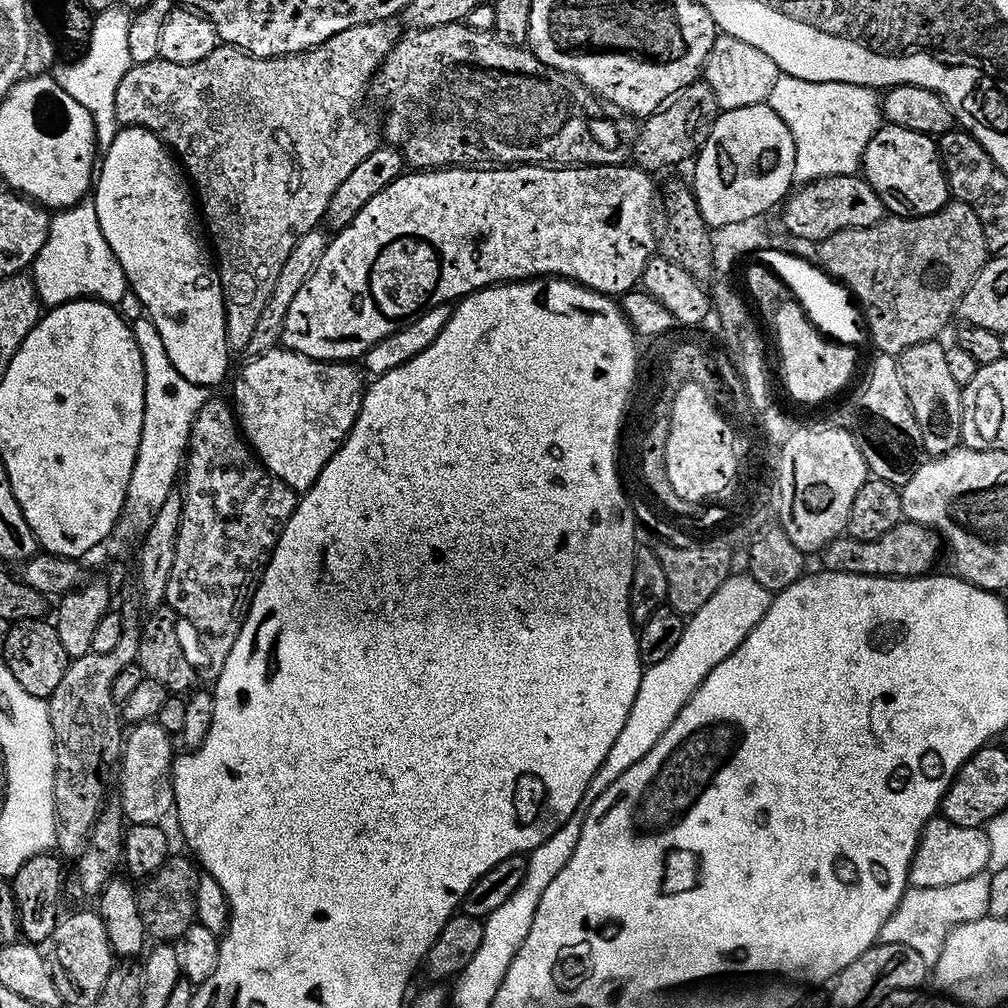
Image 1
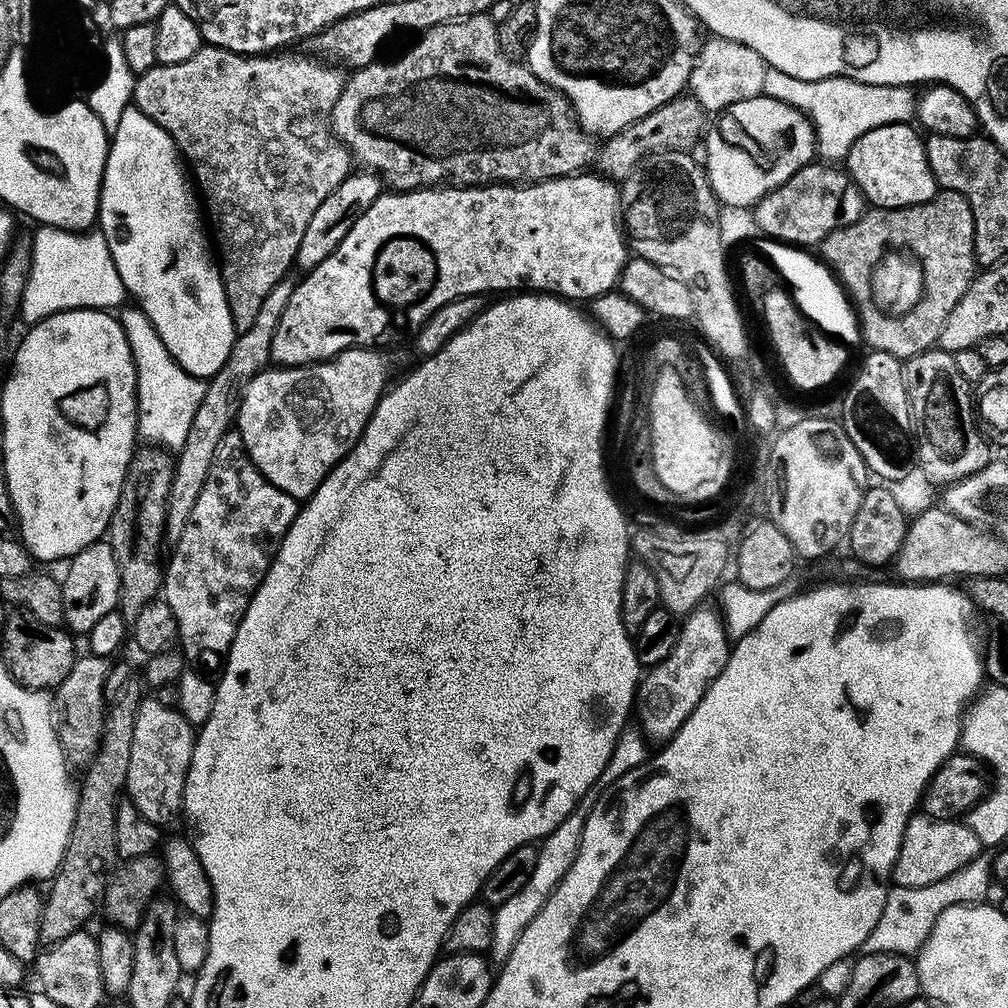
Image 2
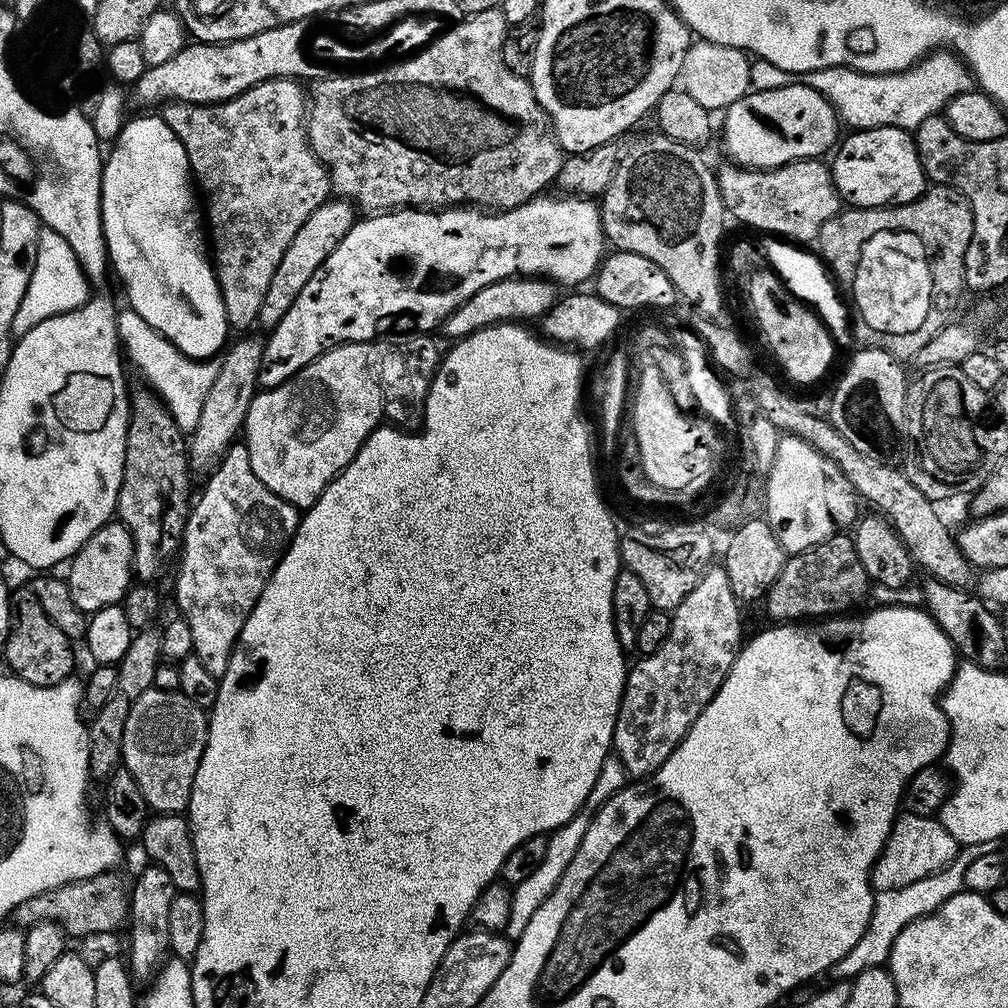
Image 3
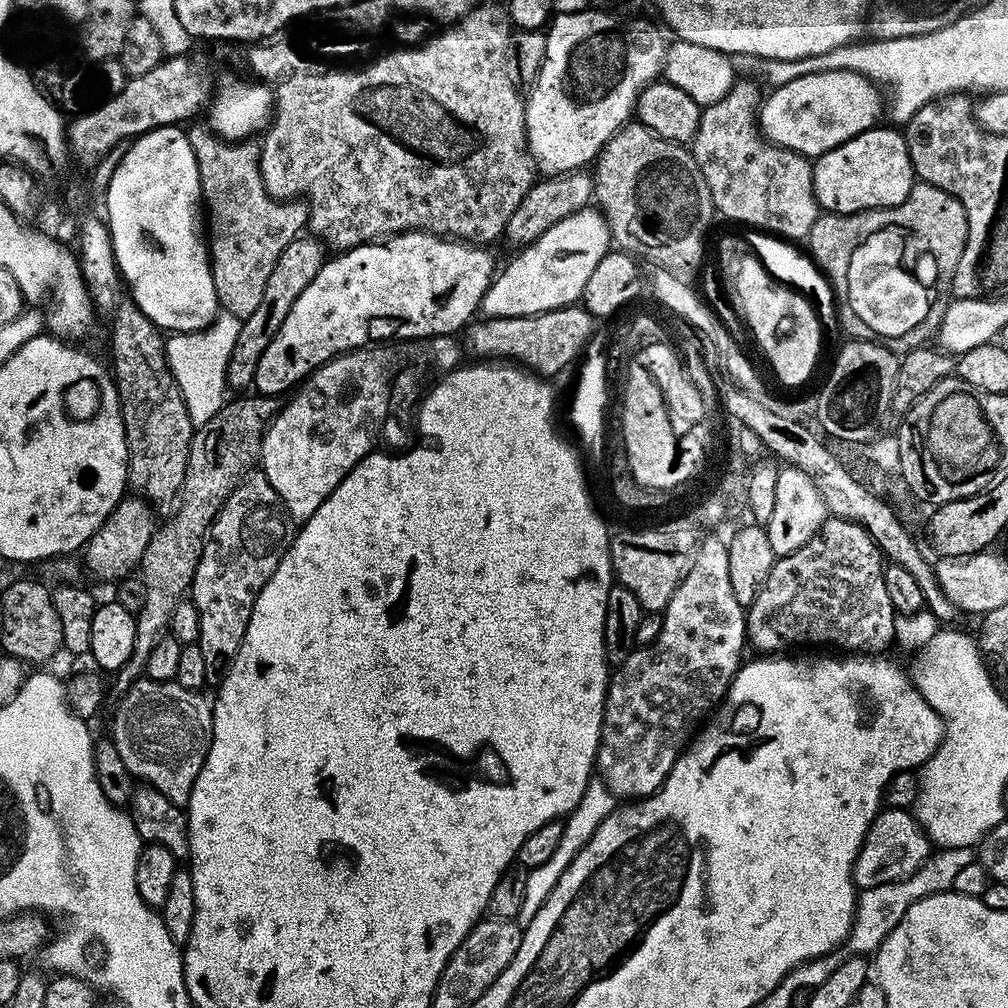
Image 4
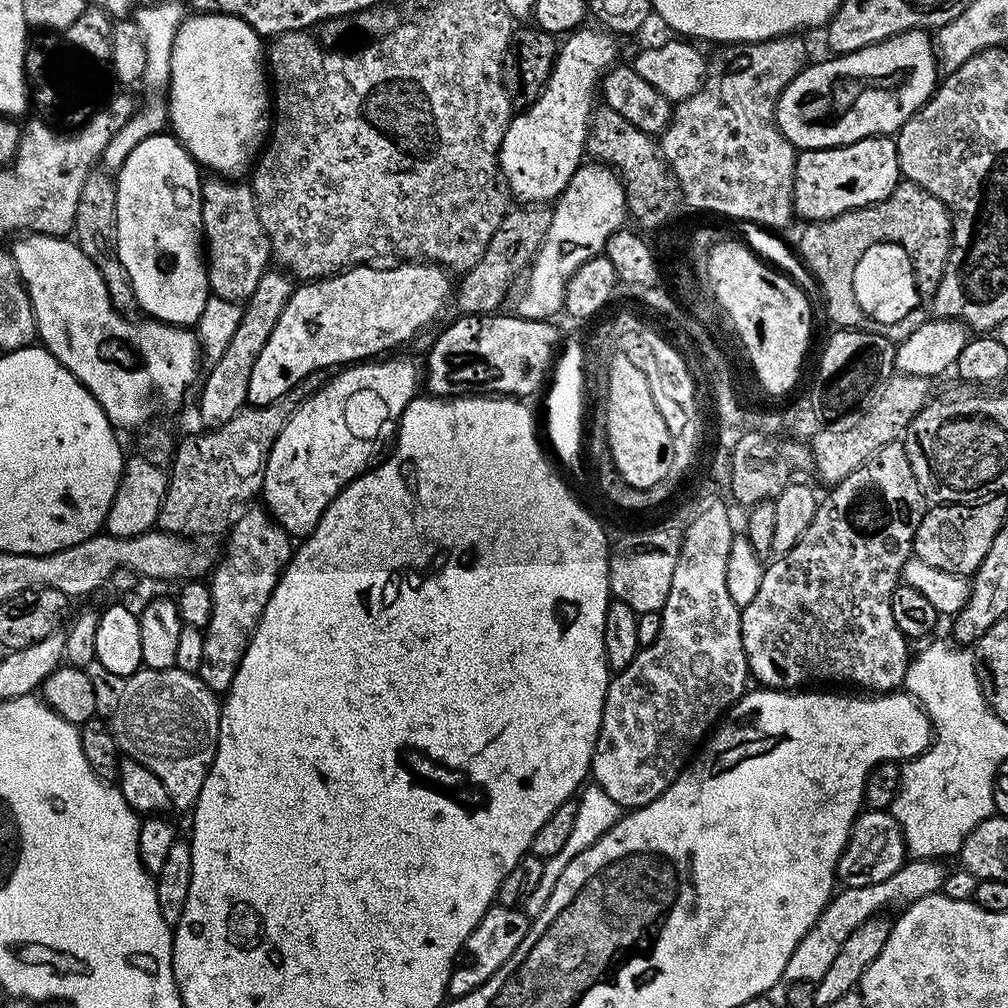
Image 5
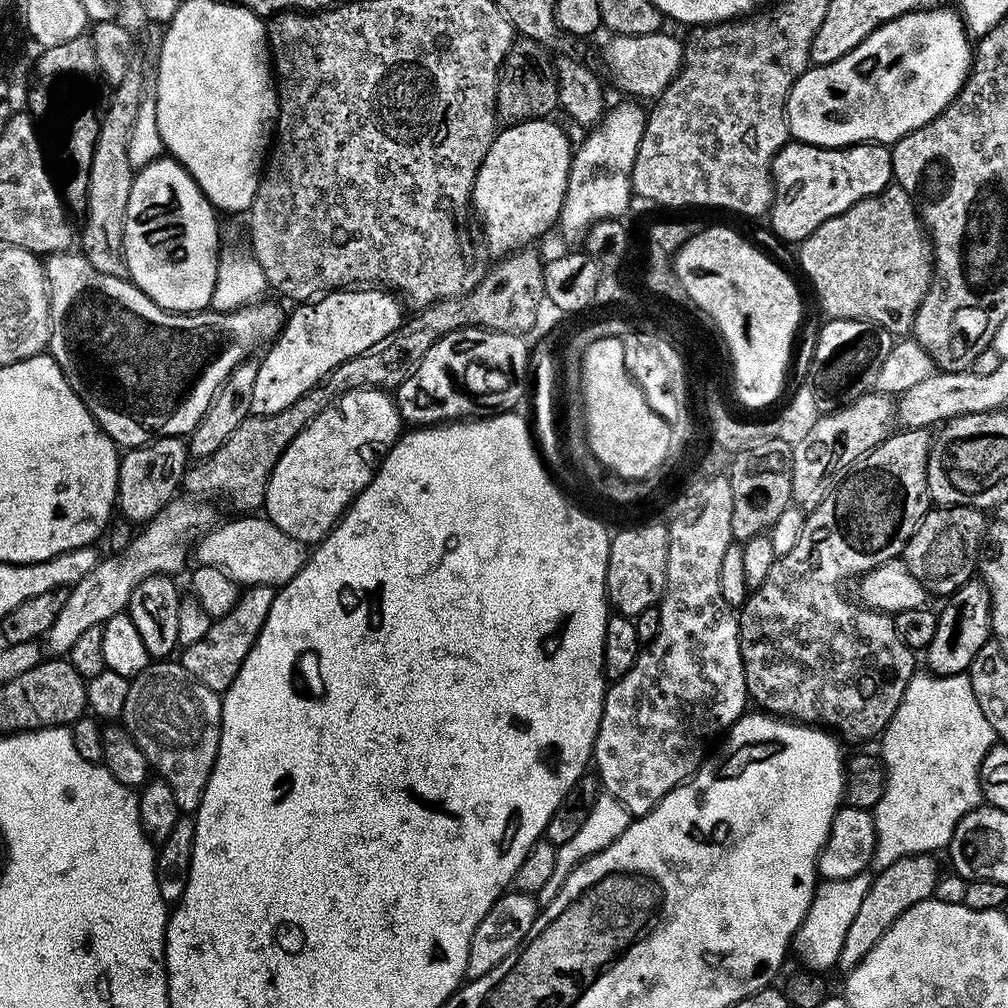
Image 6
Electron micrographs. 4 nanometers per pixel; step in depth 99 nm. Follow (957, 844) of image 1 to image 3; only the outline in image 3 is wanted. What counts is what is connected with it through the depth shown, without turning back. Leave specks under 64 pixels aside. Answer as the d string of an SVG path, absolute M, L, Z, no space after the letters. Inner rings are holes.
M913 812L897 815L894 826L886 838L884 848L872 867L872 887L876 892L898 890L910 886L910 882L919 882L921 878L930 878L942 866L946 866L956 856L958 845L954 834L940 824L936 816L919 816Z

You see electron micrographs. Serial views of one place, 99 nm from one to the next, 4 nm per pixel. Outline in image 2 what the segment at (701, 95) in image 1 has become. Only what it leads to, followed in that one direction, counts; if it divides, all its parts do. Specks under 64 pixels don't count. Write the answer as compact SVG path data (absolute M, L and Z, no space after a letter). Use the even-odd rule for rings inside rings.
M681 94L675 100L658 106L646 118L626 126L621 132L607 137L599 145L594 161L599 175L613 182L623 182L634 169L650 154L655 152L688 152L701 143L706 132L706 113L704 107L691 94Z

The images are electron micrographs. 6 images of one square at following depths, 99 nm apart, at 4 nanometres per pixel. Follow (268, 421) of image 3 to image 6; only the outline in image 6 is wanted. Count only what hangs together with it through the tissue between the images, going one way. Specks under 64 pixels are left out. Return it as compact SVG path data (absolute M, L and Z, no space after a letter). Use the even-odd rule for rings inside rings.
M359 388L340 396L322 414L292 439L290 446L278 458L268 479L264 495L263 511L268 519L290 538L298 538L306 546L315 546L328 535L329 530L339 522L344 511L358 498L358 494L376 477L380 463L402 435L400 412L396 401L383 388Z

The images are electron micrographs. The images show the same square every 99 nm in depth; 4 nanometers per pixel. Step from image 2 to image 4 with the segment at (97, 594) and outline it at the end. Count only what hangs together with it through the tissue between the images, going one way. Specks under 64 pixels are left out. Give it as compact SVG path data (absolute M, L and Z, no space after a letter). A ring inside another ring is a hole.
M125 495L123 500L117 502L114 510L106 518L102 526L88 539L86 547L83 549L83 563L96 571L96 576L100 580L112 580L119 582L125 576L133 575L140 567L140 559L150 546L150 538L155 534L158 527L158 520L155 520L154 509L147 500L135 495Z

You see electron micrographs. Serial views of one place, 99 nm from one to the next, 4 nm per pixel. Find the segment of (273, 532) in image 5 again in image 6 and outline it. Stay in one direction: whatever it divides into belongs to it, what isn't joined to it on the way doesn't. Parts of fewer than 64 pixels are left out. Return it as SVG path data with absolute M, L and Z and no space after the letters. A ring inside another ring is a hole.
M267 584L245 587L230 612L220 620L213 620L204 637L187 645L183 649L184 653L179 653L178 663L198 682L202 682L202 686L217 694L227 692L234 678L238 678L238 670L242 670L242 662L246 662L246 654L250 654L258 638L276 594L277 589Z

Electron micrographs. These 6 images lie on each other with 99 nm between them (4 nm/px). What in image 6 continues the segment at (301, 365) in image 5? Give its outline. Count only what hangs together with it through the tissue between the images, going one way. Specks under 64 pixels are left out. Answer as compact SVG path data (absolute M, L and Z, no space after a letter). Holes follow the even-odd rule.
M356 286L351 290L329 292L311 302L301 303L284 321L284 329L279 336L267 345L264 357L258 360L258 378L254 378L254 391L250 397L250 413L254 416L269 416L286 410L302 394L317 387L320 381L326 379L335 368L342 366L350 358L370 351L377 347L400 327L402 315L395 304L393 293L381 290L376 286Z

